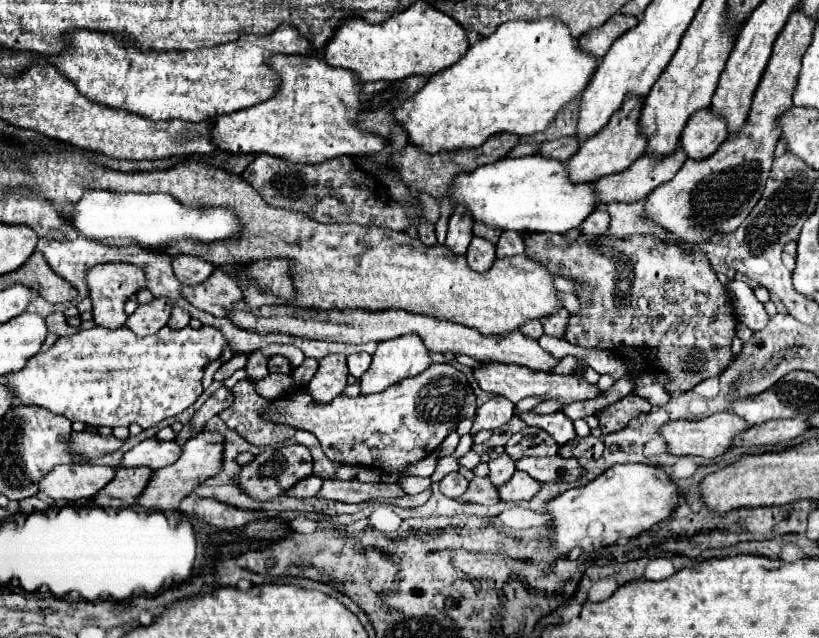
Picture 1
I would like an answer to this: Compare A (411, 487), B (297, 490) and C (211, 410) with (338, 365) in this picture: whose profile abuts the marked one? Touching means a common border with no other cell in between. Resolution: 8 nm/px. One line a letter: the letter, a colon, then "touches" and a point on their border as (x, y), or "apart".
A: apart
B: apart
C: apart

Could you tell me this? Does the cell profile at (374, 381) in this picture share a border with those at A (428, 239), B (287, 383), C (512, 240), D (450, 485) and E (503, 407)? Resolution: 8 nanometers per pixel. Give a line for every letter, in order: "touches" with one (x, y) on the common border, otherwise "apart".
A: apart
B: apart
C: apart
D: apart
E: apart

